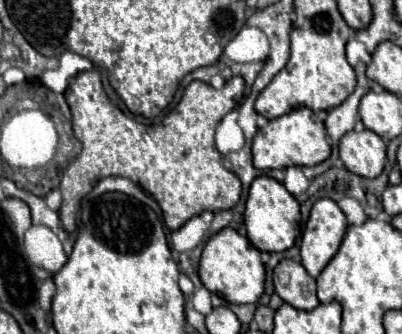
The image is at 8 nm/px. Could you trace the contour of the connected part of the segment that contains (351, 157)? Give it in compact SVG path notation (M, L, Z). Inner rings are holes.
M372 130L346 132L340 140L340 160L350 172L362 178L376 178L384 170L386 144Z

